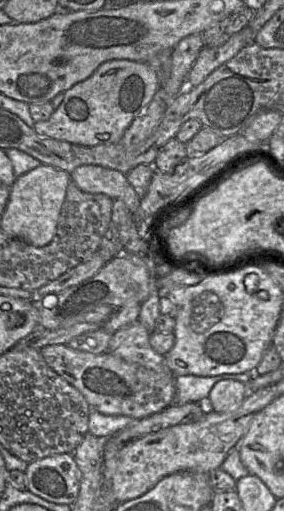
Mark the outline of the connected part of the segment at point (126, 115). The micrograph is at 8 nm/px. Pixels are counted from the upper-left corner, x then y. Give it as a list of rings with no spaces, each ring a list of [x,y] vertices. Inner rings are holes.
[[[109,60],[102,63],[87,79],[73,85],[64,92],[64,99],[54,111],[49,120],[37,122],[34,130],[40,136],[55,140],[66,141],[71,144],[94,147],[116,144],[132,121],[156,96],[159,81],[155,72],[147,63],[131,60]]]

